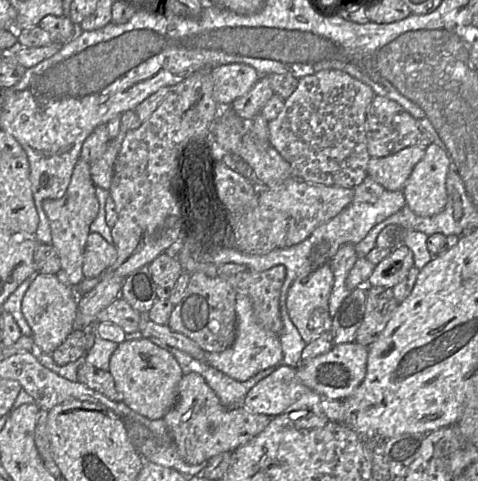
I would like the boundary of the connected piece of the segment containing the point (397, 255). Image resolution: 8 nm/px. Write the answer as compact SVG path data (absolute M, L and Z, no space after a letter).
M404 244L395 247L381 262L375 265L366 284L369 287L392 288L407 274L414 265L413 253Z

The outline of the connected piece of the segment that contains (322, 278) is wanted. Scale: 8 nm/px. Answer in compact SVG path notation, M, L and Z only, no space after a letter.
M325 263L314 268L305 278L293 281L284 294L284 310L286 315L301 339L307 344L331 329L332 314L329 310L329 298L333 283L332 269L329 263Z

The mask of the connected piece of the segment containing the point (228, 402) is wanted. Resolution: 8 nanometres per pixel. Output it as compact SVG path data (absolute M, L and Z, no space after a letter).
M151 337L149 340L170 352L179 363L184 374L196 373L203 377L208 386L218 396L221 404L226 408L242 407L248 391L260 380L271 375L278 368L278 366L270 367L260 371L246 381L238 382L213 368L205 361L199 361L177 348L167 345L159 338Z

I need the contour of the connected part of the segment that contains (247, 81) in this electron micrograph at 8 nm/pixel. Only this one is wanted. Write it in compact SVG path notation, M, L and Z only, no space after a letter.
M241 63L211 68L210 76L212 77L212 97L219 105L230 105L260 79L260 75L253 67Z

